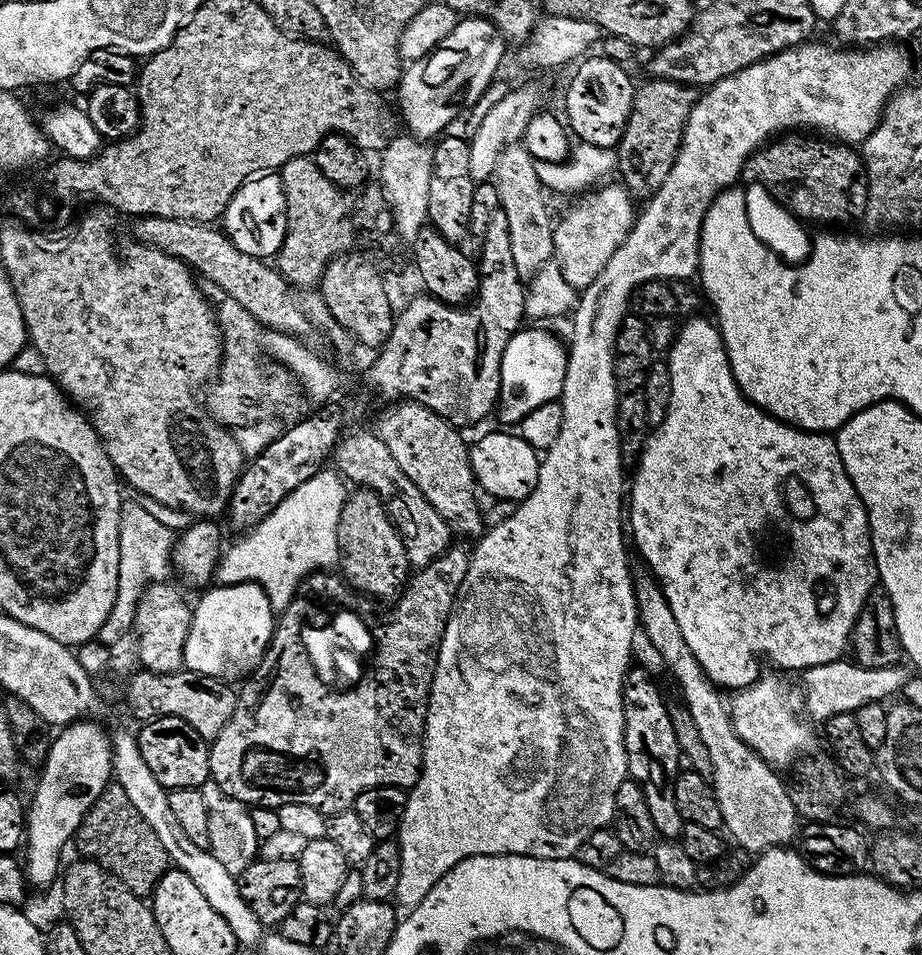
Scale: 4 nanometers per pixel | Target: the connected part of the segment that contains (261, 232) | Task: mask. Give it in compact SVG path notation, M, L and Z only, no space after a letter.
M257 174L245 180L224 208L222 231L242 254L275 257L286 234L286 194L279 175Z

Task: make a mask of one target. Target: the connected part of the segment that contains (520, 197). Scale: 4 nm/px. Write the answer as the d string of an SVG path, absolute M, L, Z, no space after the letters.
M517 142L501 152L494 173L500 195L499 211L504 212L510 222L510 251L514 253L514 266L518 266L522 278L535 277L554 256L554 216L548 213L548 204L544 201L546 188L541 184L537 165L523 143Z

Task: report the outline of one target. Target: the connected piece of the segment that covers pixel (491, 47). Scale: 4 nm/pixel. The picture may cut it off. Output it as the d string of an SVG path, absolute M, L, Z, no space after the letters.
M465 15L457 19L454 30L446 34L444 41L431 54L422 60L411 61L403 69L398 85L398 112L403 123L404 120L408 123L407 131L417 138L437 137L451 120L459 121L462 114L485 99L484 90L500 68L504 47L503 34L484 17Z

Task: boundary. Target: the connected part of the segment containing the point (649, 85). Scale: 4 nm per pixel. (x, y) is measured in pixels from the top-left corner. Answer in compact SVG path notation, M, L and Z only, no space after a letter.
M648 78L644 85L636 88L636 93L630 106L630 118L626 122L626 130L618 145L619 165L618 175L628 193L637 201L647 202L654 194L658 194L658 186L666 182L666 174L670 174L670 166L674 166L674 158L680 149L680 139L686 126L686 118L696 105L697 89L679 84L673 80Z

